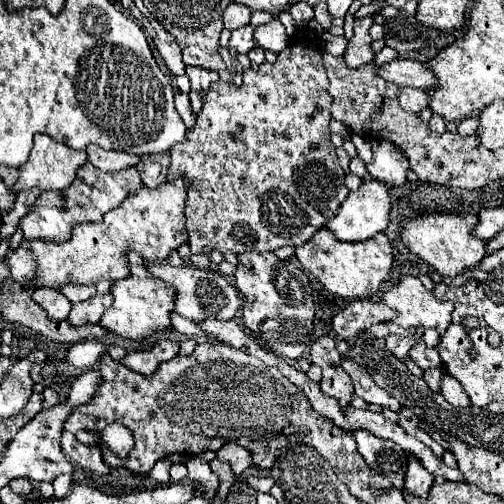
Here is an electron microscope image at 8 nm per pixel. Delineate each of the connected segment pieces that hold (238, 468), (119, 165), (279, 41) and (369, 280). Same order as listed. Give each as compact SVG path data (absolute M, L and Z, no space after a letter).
M228 443L228 445L220 447L216 451L216 459L224 461L224 463L230 463L230 467L236 475L242 475L248 467L252 467L252 455L236 443Z
M88 145L86 153L88 153L88 161L94 167L108 171L108 173L116 173L120 169L126 169L126 167L132 167L138 163L136 155L126 155L126 153L118 153L118 151L104 151L98 145Z
M272 19L270 23L258 25L254 29L254 41L258 43L258 47L280 53L280 49L284 49L288 45L288 35L284 25L278 19Z
M320 229L302 247L296 247L296 259L330 293L344 299L366 299L376 295L384 287L384 283L392 279L390 271L394 263L394 253L384 233L378 233L376 237L360 243L342 243L342 241L336 241L332 233L328 233L326 229Z

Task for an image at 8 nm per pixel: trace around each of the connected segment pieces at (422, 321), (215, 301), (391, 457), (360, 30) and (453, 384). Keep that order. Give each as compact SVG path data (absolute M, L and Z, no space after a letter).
M402 277L398 285L388 289L382 301L398 311L394 323L400 327L432 327L440 335L446 333L448 325L452 323L452 301L436 299L418 277Z
M166 261L164 263L148 263L148 271L174 285L178 295L176 295L176 313L190 321L204 321L204 319L220 319L220 321L230 321L236 317L238 309L242 307L242 301L238 297L236 287L228 283L228 279L220 273L214 273L210 269L196 269L192 265L182 265L182 267L172 267Z
M364 429L354 431L354 439L356 439L356 447L358 447L360 455L370 465L370 469L386 475L396 487L402 489L406 461L408 461L406 451L400 445L396 445L392 441L384 441Z
M368 15L364 19L358 19L354 23L354 37L348 41L348 47L344 51L344 63L348 67L360 67L360 65L366 65L372 61L374 53L370 49L370 35L368 35L368 29L374 25L374 19Z
M444 375L442 395L444 395L444 399L446 399L450 405L454 405L454 409L470 407L470 397L468 397L468 393L462 389L462 385L460 385L452 375Z

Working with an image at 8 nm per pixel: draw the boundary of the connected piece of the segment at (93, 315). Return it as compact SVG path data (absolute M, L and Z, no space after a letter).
M104 293L104 295L94 295L86 301L74 303L72 311L68 315L68 321L72 325L84 325L84 323L98 323L100 317L104 315L104 311L112 305L112 293Z

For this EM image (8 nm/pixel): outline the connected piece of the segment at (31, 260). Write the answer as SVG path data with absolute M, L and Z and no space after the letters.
M182 177L162 183L158 189L148 189L142 187L136 193L128 195L124 203L110 213L104 215L100 223L82 223L76 225L72 231L72 239L64 243L50 243L50 241L22 241L20 247L12 253L6 255L6 263L10 267L10 273L14 281L26 283L32 275L36 275L36 287L52 287L60 289L66 283L98 283L98 279L124 279L128 275L128 251L140 253L146 261L164 261L170 251L178 249L182 243L188 241L188 231L186 231L186 219L184 219L184 205L186 205L186 193L188 185L184 183Z

